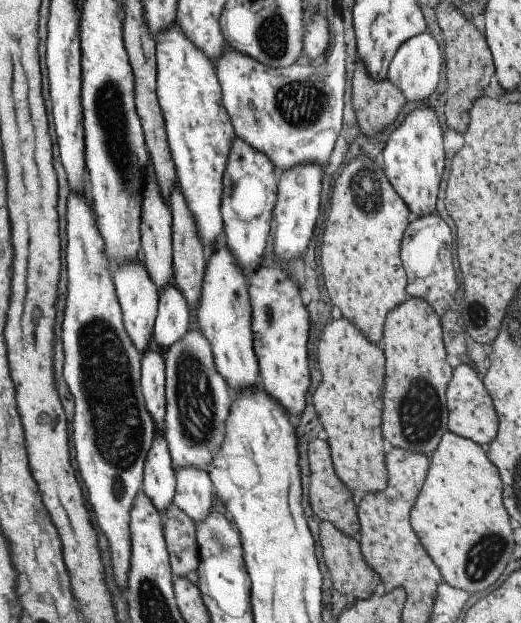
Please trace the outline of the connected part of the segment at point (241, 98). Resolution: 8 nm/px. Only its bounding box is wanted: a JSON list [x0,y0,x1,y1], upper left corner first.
[214,32,346,174]

